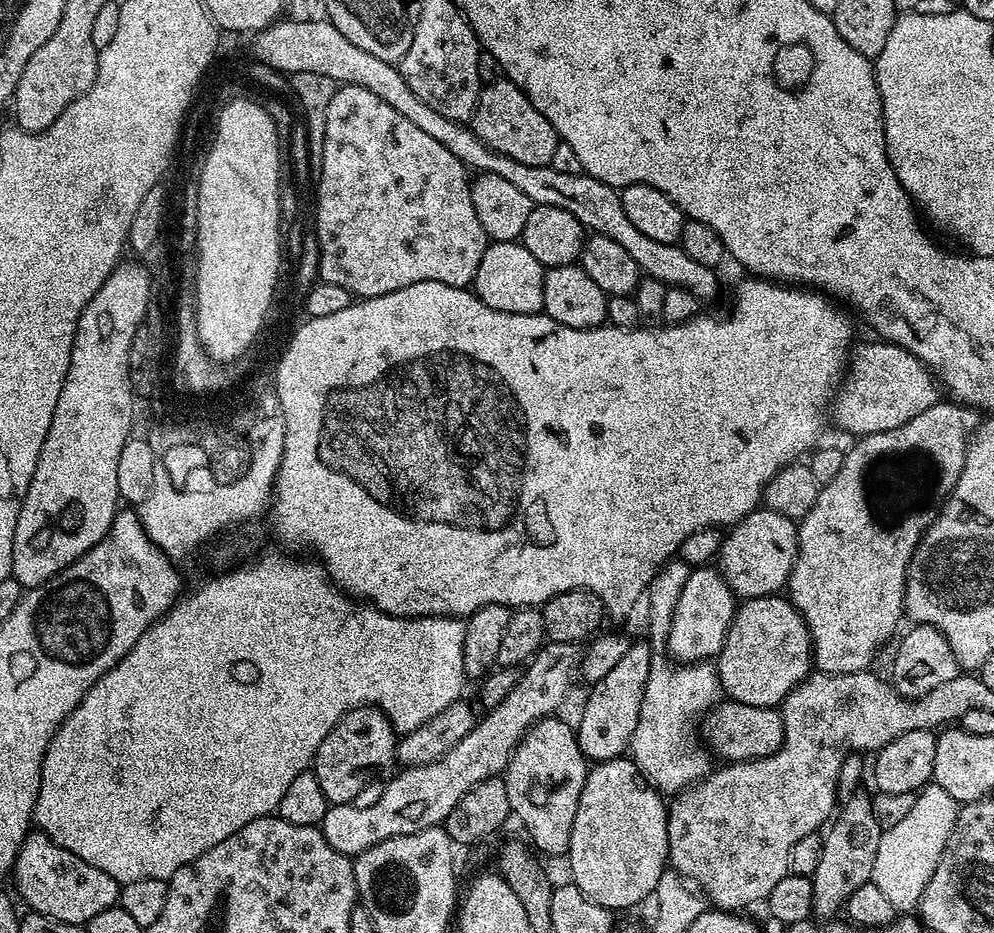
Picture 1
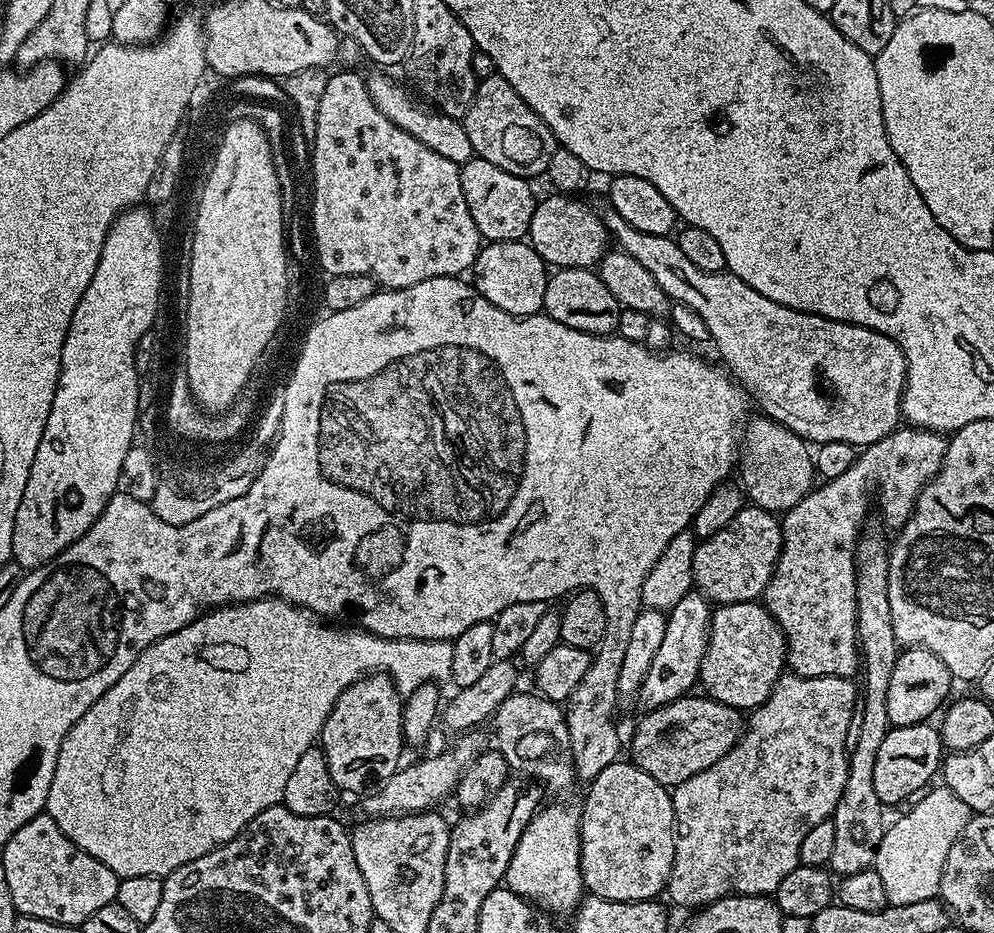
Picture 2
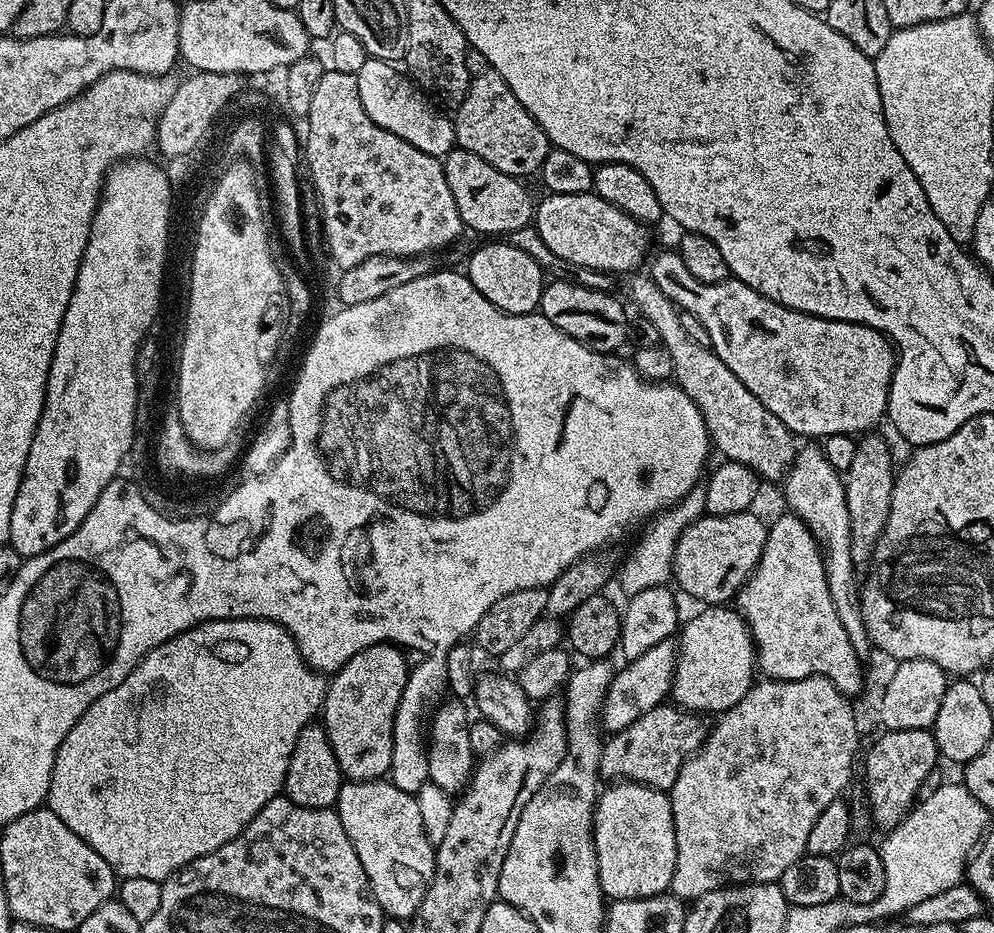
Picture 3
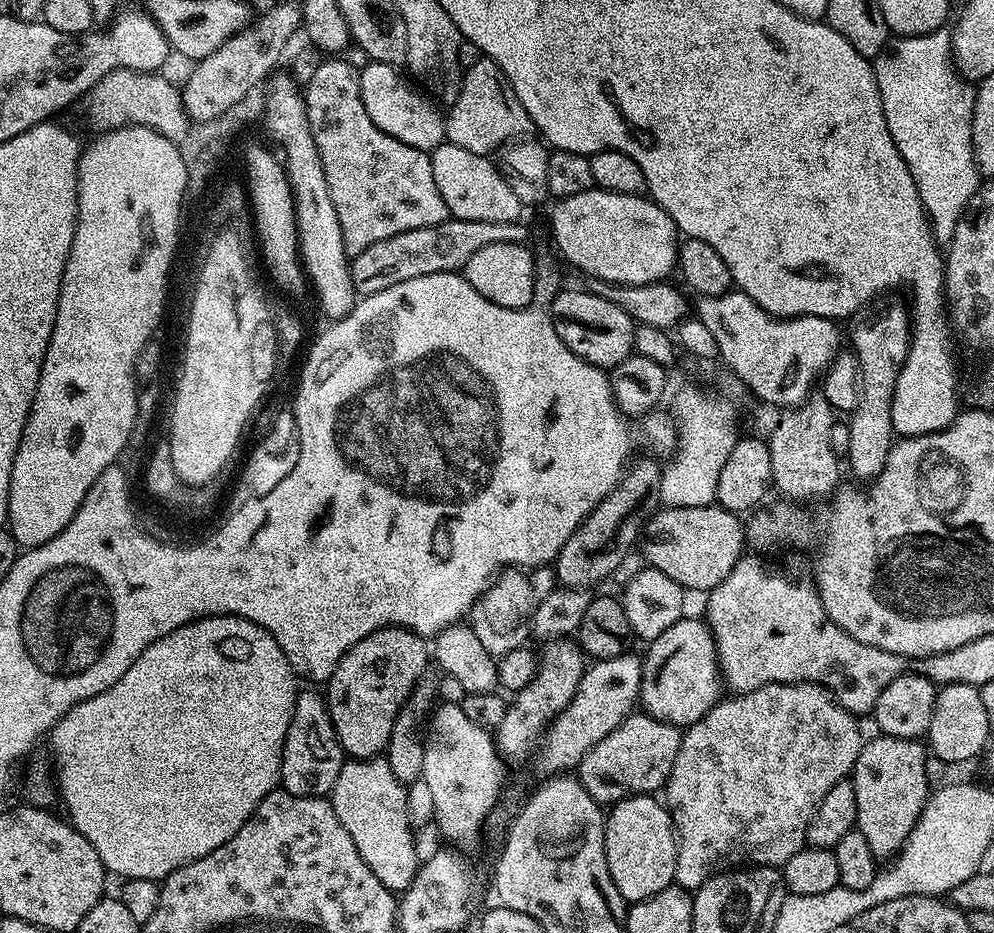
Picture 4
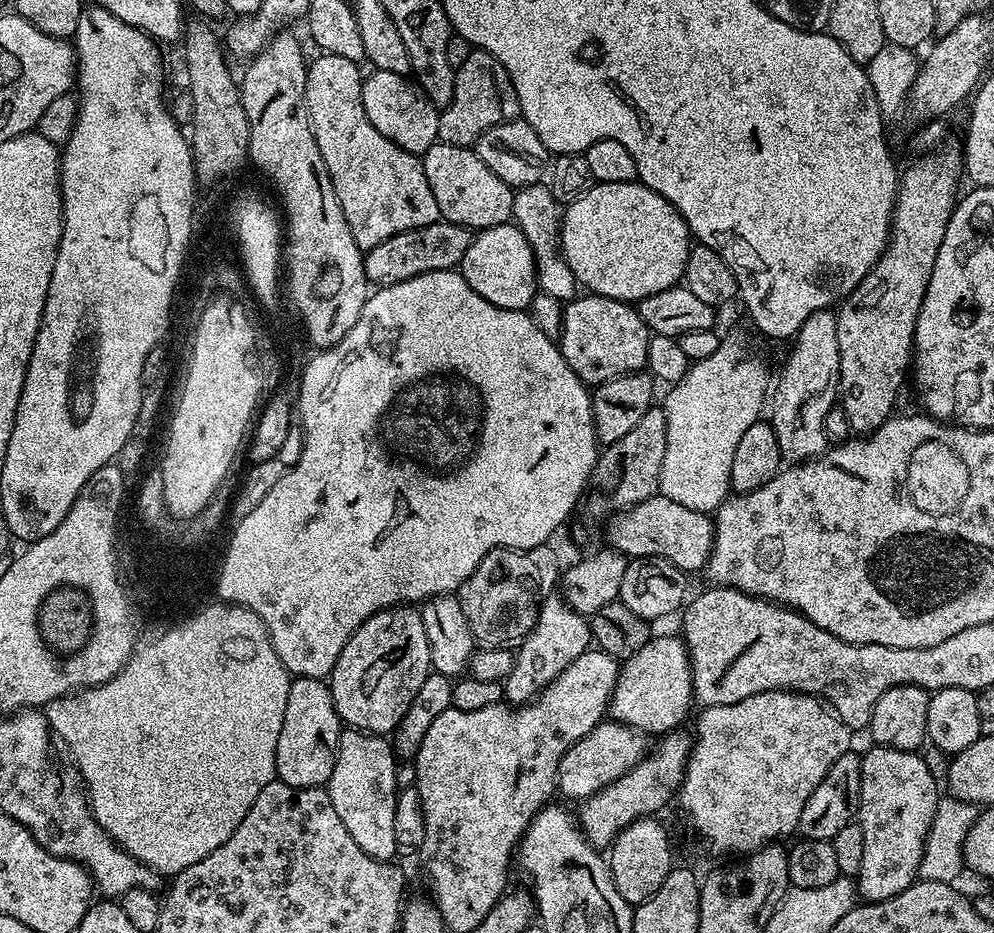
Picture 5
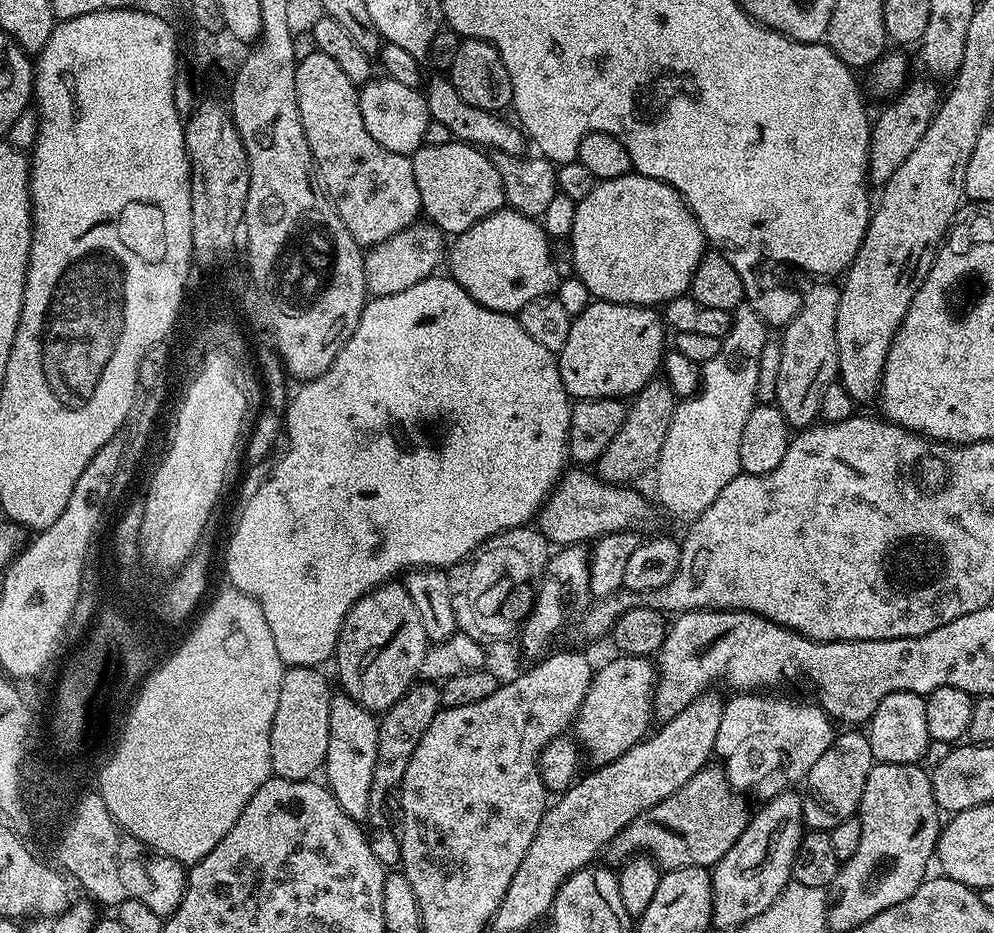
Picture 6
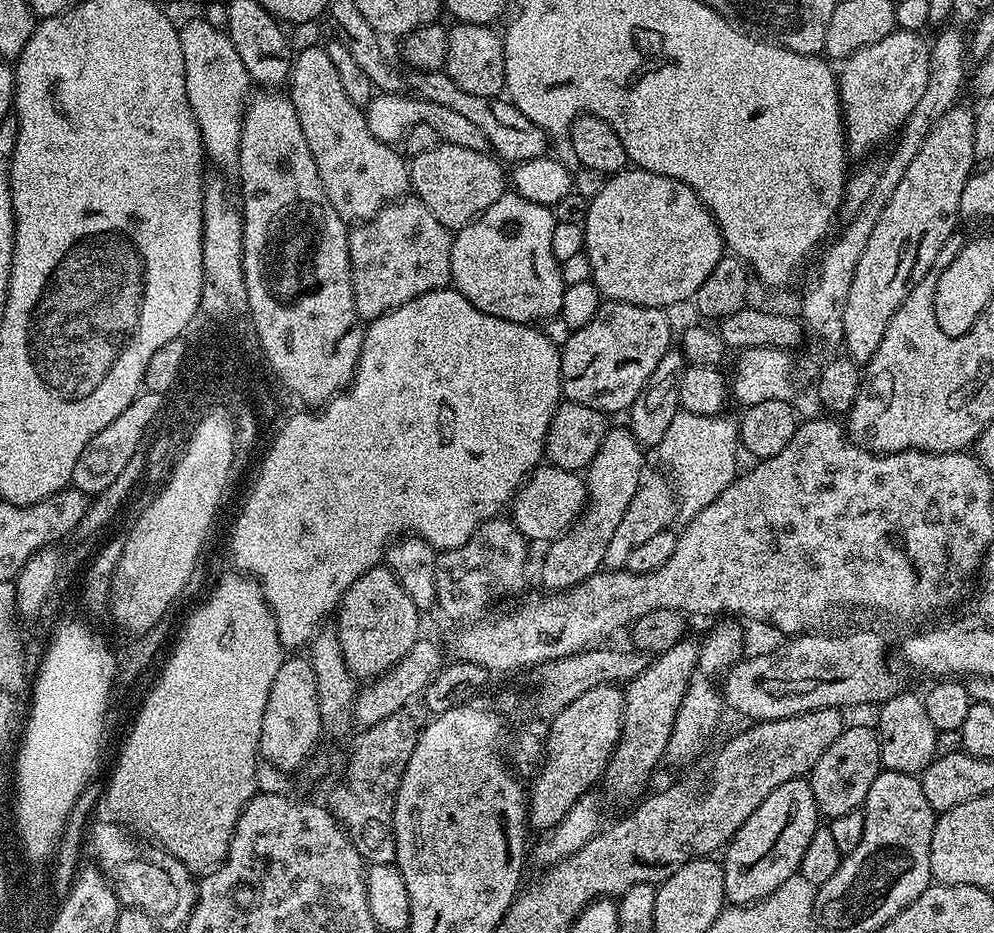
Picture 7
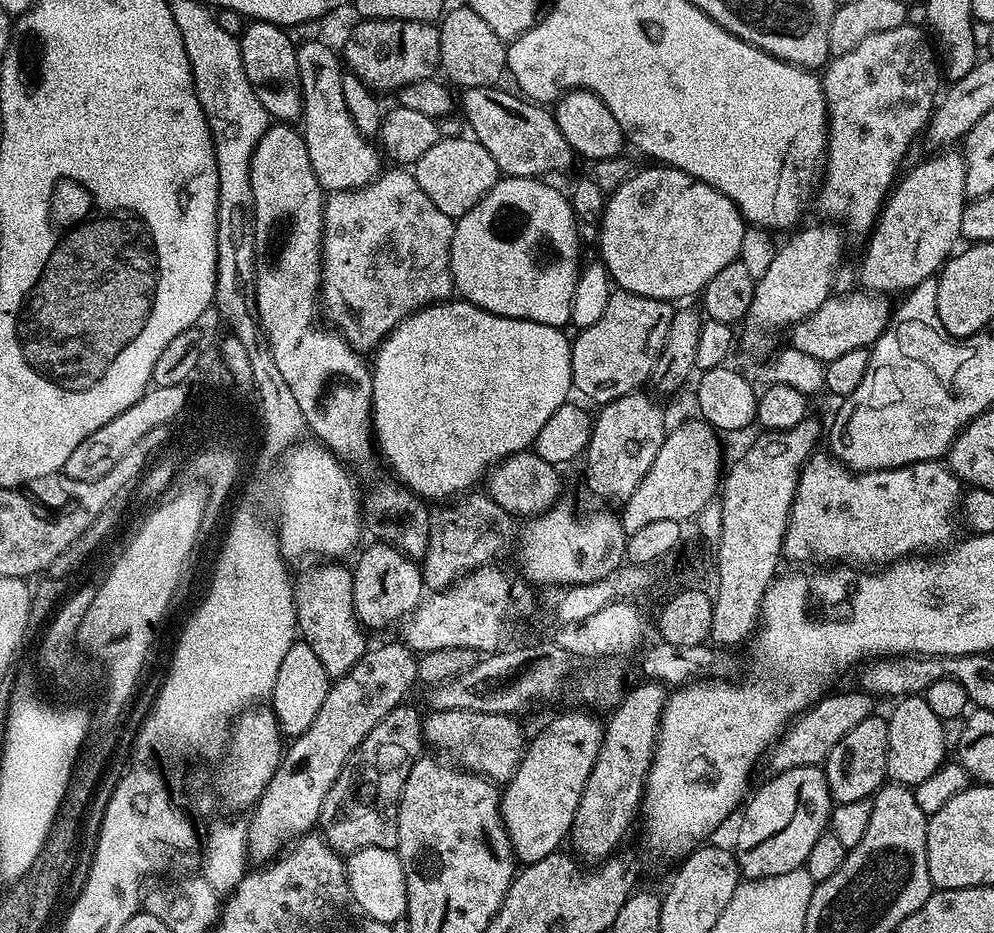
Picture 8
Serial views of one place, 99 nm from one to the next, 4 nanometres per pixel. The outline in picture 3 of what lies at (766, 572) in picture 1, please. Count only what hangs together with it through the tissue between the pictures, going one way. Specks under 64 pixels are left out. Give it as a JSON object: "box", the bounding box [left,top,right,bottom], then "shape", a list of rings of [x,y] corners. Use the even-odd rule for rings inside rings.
{"box":[672,510,768,606],"shape":[[[749,510],[738,514],[725,516],[703,515],[695,520],[685,530],[676,543],[676,556],[672,559],[672,575],[677,589],[681,588],[688,596],[693,596],[704,606],[724,606],[735,597],[742,585],[751,576],[762,558],[762,550],[766,546],[768,537],[768,524],[755,516],[755,511]]]}

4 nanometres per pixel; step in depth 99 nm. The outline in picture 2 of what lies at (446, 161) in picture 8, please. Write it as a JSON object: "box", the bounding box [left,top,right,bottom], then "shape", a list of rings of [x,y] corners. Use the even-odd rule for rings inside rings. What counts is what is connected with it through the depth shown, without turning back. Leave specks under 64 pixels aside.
{"box":[460,158,538,241],"shape":[[[473,158],[460,165],[462,178],[462,195],[466,198],[466,206],[470,206],[470,218],[474,218],[474,226],[478,226],[481,237],[485,241],[493,240],[524,240],[530,230],[530,218],[534,218],[534,210],[538,203],[538,196],[532,193],[532,188],[523,176],[506,174],[506,170],[498,170],[490,162]]]}

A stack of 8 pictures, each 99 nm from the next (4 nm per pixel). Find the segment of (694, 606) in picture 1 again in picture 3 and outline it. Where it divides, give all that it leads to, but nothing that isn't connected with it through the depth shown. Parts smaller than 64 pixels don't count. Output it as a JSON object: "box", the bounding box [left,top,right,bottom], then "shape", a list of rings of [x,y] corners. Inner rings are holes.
{"box":[602,638,677,734],"shape":[[[672,638],[658,642],[658,646],[650,646],[646,654],[627,661],[623,665],[625,668],[613,675],[602,709],[602,728],[605,733],[615,734],[626,730],[626,726],[638,722],[642,714],[650,714],[650,710],[669,699],[672,675],[676,669],[677,647],[677,641]]]}

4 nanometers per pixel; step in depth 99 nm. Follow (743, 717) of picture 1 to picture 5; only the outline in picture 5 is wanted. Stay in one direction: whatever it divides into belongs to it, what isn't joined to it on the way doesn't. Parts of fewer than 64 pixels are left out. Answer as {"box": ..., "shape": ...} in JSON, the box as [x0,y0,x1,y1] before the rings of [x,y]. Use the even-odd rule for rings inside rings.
{"box":[559,723,650,802],"shape":[[[600,723],[590,734],[586,734],[586,738],[574,742],[574,746],[566,750],[560,763],[559,795],[569,796],[570,799],[576,800],[575,802],[583,802],[588,797],[598,794],[598,790],[622,778],[622,774],[626,774],[638,761],[644,759],[650,748],[648,740],[649,737],[645,733],[625,724]]]}

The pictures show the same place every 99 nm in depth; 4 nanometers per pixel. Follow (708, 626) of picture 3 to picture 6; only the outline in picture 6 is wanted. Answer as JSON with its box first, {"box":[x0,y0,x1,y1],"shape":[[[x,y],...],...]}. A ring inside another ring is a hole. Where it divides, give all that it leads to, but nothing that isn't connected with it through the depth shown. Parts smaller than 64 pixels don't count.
{"box":[574,654,657,766],"shape":[[[620,654],[615,658],[617,660],[595,669],[592,684],[574,721],[575,739],[592,751],[591,763],[596,766],[614,762],[614,758],[626,754],[626,750],[649,735],[654,724],[652,694],[656,690],[657,665],[646,656]]]}

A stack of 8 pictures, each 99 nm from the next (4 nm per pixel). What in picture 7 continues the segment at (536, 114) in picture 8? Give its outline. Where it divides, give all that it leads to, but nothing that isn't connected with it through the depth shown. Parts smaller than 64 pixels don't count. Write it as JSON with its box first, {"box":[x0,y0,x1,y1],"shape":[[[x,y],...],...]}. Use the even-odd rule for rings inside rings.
{"box":[406,68,550,165],"shape":[[[413,68],[407,73],[406,84],[415,97],[420,97],[426,102],[448,106],[455,113],[462,114],[469,121],[473,121],[486,134],[486,138],[491,144],[491,151],[501,161],[512,160],[511,163],[517,165],[524,160],[537,159],[549,151],[550,137],[548,133],[542,131],[534,122],[530,122],[530,118],[526,118],[526,114],[522,114],[522,110],[518,110],[518,106],[514,106],[507,98],[466,94],[462,90],[462,86],[458,86],[458,82],[451,80],[447,71],[444,70],[423,72]]]}

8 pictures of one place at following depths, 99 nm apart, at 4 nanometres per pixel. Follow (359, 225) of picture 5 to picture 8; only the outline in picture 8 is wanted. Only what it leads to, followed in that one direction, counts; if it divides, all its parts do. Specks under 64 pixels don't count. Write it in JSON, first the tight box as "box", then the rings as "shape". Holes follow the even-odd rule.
{"box":[296,40,382,194],"shape":[[[316,40],[297,47],[296,57],[304,103],[302,135],[306,154],[310,154],[310,166],[321,188],[331,194],[366,186],[380,175],[382,156],[377,145],[354,126],[354,118],[350,118],[350,110],[346,110],[346,94],[342,94],[345,69],[337,49]]]}

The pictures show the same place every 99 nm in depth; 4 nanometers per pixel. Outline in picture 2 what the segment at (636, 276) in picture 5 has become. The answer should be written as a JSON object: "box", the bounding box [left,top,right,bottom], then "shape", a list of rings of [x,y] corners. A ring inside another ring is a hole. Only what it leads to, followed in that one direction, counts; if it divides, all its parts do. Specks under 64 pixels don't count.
{"box":[527,194,610,269],"shape":[[[551,194],[539,201],[534,210],[534,218],[530,218],[530,230],[527,239],[544,263],[553,269],[592,268],[604,257],[610,248],[608,228],[601,215],[591,212],[580,198],[568,194]]]}

